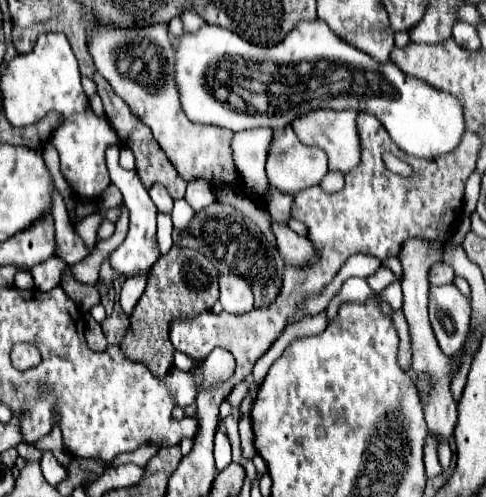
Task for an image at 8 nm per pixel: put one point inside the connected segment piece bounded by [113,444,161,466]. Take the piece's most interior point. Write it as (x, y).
(143, 455)

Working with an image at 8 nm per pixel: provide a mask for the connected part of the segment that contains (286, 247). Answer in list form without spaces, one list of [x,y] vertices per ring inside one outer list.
[[[271,220],[271,234],[277,238],[279,244],[279,254],[283,256],[285,264],[293,266],[307,266],[315,258],[315,248],[313,244],[305,238],[295,234],[283,224],[277,224]]]

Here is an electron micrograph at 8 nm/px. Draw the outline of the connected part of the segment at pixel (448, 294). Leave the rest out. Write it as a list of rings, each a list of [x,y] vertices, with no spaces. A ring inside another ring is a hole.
[[[455,284],[429,290],[429,320],[443,352],[459,352],[469,334],[469,300]]]

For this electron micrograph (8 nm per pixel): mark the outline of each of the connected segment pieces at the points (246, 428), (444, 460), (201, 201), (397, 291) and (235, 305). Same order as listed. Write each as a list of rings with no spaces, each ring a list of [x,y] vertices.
[[[249,417],[241,418],[238,423],[238,429],[241,440],[242,455],[244,458],[252,459],[256,454],[256,450],[254,447],[251,419]]]
[[[444,442],[439,445],[438,456],[439,456],[440,464],[444,471],[449,468],[452,460],[452,455],[453,453],[450,449],[449,443]]]
[[[193,180],[187,184],[187,194],[185,194],[185,200],[191,204],[191,208],[195,212],[203,210],[205,206],[213,204],[217,198],[215,198],[215,192],[213,192],[213,186],[205,180]]]
[[[394,281],[380,293],[380,300],[390,304],[394,311],[402,310],[403,293],[400,281]]]
[[[219,274],[219,302],[225,312],[243,314],[253,310],[253,292],[243,278],[235,274]]]

